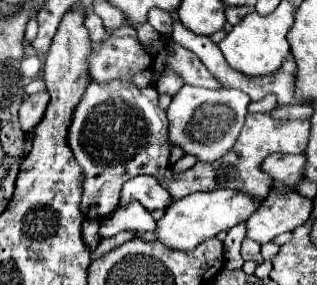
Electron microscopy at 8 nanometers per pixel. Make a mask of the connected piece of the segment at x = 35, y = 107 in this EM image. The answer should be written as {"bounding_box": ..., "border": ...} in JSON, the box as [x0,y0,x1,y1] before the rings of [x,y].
{"bounding_box":[19,94,49,134],"border":[[[33,94],[19,108],[19,124],[25,134],[31,134],[37,122],[41,122],[45,114],[45,106],[49,104],[49,94]]]}

